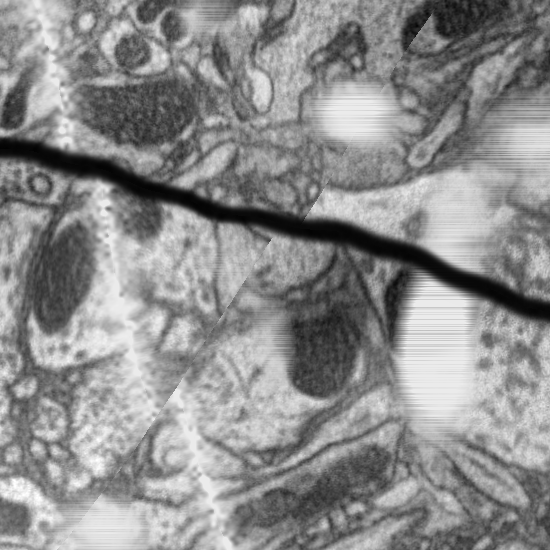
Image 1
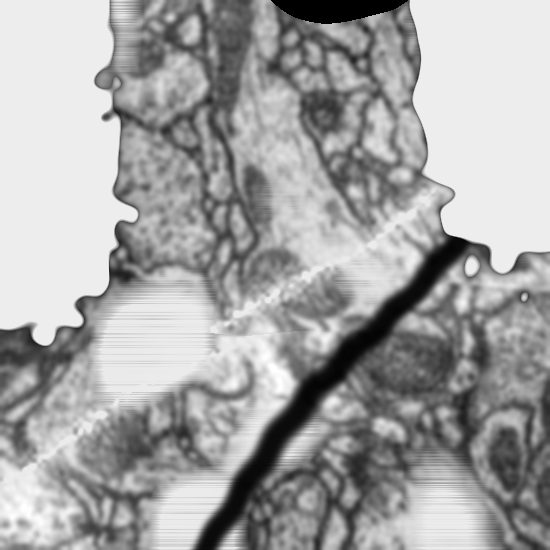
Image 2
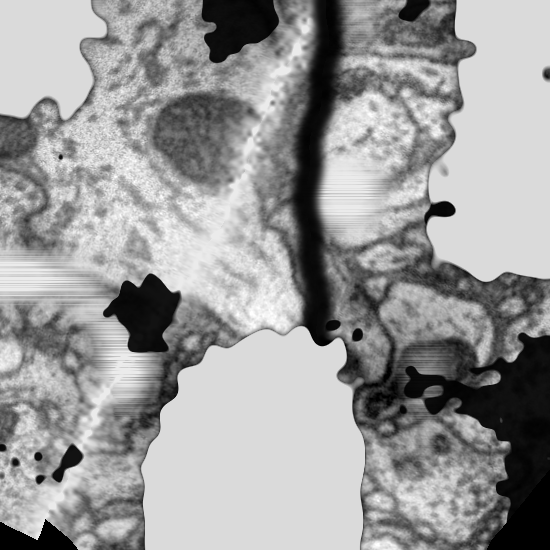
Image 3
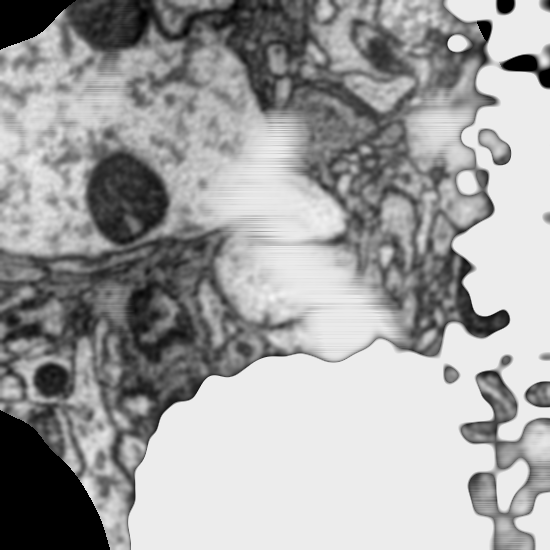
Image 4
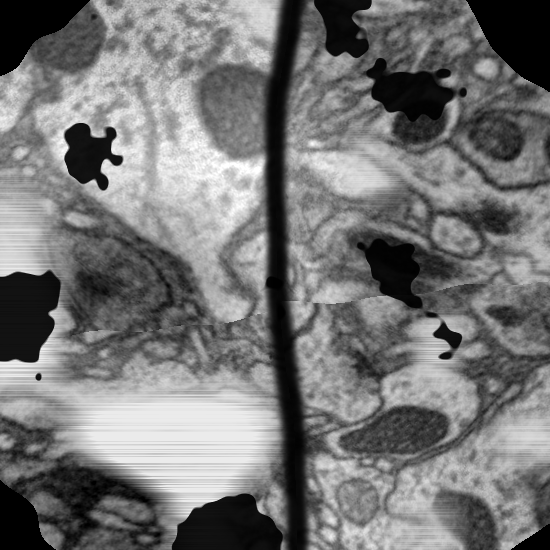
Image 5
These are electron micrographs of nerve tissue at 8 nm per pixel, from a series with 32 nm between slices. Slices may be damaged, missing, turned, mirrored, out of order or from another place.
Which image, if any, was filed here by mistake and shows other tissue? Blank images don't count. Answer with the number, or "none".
2

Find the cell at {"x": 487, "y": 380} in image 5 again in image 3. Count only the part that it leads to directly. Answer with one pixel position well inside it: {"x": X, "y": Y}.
{"x": 514, "y": 305}

